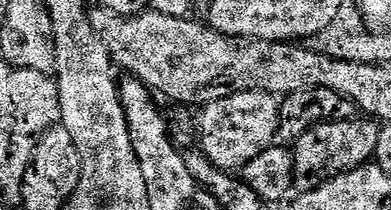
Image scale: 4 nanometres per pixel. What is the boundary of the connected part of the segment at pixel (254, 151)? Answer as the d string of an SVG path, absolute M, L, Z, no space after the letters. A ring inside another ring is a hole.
M262 91L236 92L203 105L198 144L215 168L237 171L269 147L279 135L280 105L273 94Z

